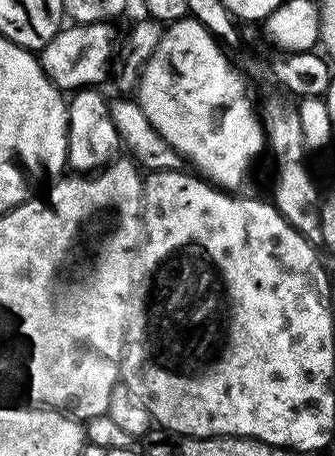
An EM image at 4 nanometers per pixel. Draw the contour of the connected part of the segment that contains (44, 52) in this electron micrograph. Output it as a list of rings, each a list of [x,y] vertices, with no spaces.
[[[113,22],[66,25],[40,52],[40,62],[47,77],[63,93],[73,93],[87,85],[102,85],[110,71],[110,54],[114,51]]]

